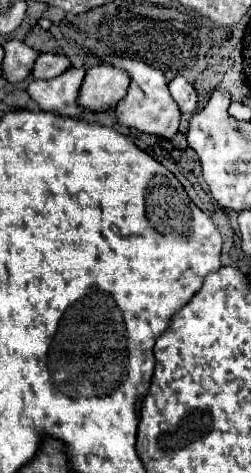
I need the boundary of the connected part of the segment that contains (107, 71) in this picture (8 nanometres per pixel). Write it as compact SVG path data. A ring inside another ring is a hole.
M96 64L86 72L78 104L84 108L106 112L126 96L128 84L130 76L122 68L116 68L112 64Z

